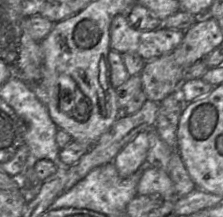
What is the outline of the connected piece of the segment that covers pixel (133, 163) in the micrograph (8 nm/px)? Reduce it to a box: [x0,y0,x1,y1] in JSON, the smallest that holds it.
[113,130,149,178]

